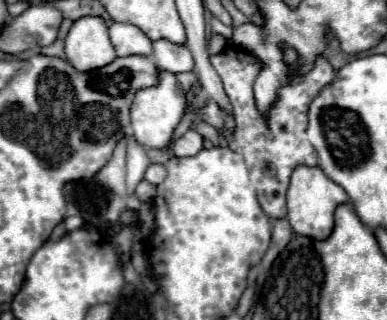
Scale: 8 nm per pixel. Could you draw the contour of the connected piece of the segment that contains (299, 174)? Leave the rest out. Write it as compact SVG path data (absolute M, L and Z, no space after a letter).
M296 166L290 178L290 188L288 188L288 222L296 234L310 236L316 240L328 238L328 234L334 228L334 210L338 204L348 202L348 194L344 192L342 186L332 182L318 166Z

